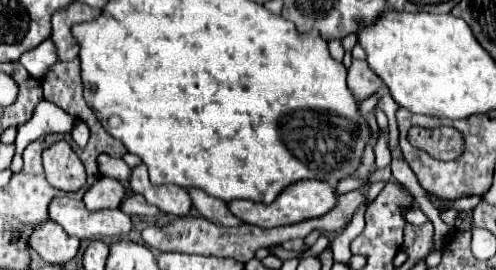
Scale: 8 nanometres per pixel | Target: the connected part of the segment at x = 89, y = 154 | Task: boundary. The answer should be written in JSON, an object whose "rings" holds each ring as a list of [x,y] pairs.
{"rings":[[[94,124],[94,134],[90,136],[86,148],[84,148],[84,150],[78,148],[78,156],[80,156],[80,160],[84,162],[86,172],[88,172],[88,182],[86,182],[76,194],[72,194],[74,198],[80,200],[80,198],[84,196],[84,192],[102,176],[100,170],[98,170],[96,158],[98,158],[100,154],[112,154],[112,148],[114,148],[114,146],[116,146],[116,140],[110,138],[110,136],[106,134],[106,130],[104,130],[100,124],[98,124],[98,126]]]}

